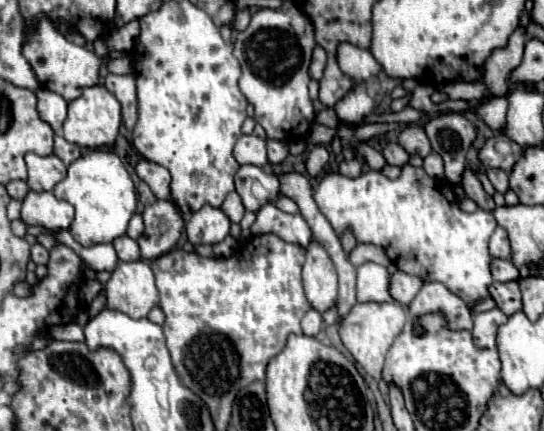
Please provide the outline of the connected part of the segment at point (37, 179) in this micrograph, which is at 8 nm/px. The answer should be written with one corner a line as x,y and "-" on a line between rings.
28,152
26,166
28,166
28,186
36,192
52,190
66,176
64,162
54,154
38,156
34,152

